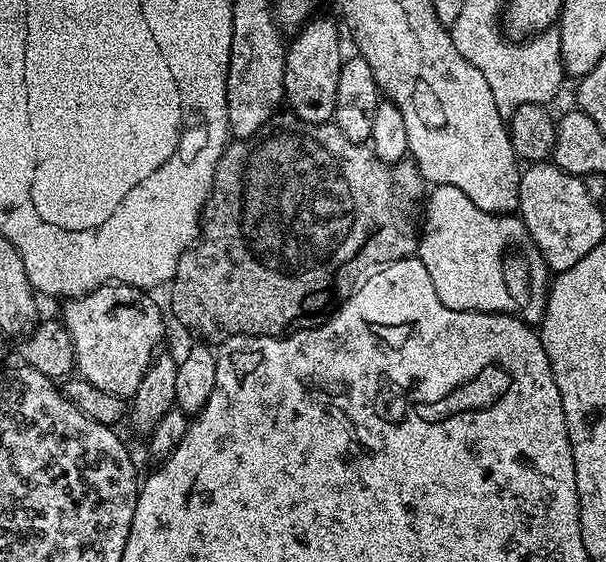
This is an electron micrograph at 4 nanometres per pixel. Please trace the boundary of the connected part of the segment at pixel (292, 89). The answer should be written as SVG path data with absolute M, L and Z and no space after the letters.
M313 16L299 26L293 41L289 40L284 55L284 101L287 108L306 123L328 123L335 118L338 99L338 71L342 60L342 29L328 17Z

